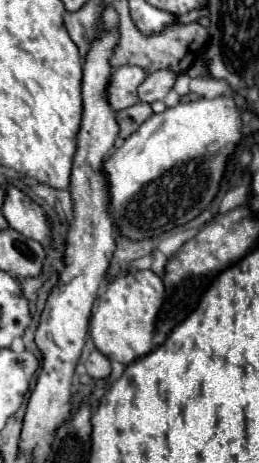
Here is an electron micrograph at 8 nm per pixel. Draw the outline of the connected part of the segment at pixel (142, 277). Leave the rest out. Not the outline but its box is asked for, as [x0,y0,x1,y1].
[91,271,165,365]

